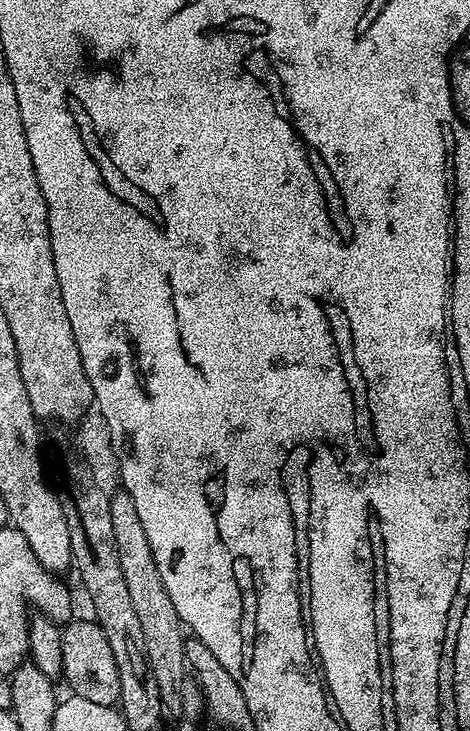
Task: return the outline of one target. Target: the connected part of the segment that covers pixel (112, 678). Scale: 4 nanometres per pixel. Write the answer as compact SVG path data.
M72 618L63 625L62 640L62 680L68 683L68 692L86 698L86 702L98 702L98 706L113 707L120 699L118 666L114 660L114 650L106 640L95 619L76 620Z

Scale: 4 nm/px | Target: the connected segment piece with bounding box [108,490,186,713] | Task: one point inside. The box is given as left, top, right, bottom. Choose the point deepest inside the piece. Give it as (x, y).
(163, 635)

